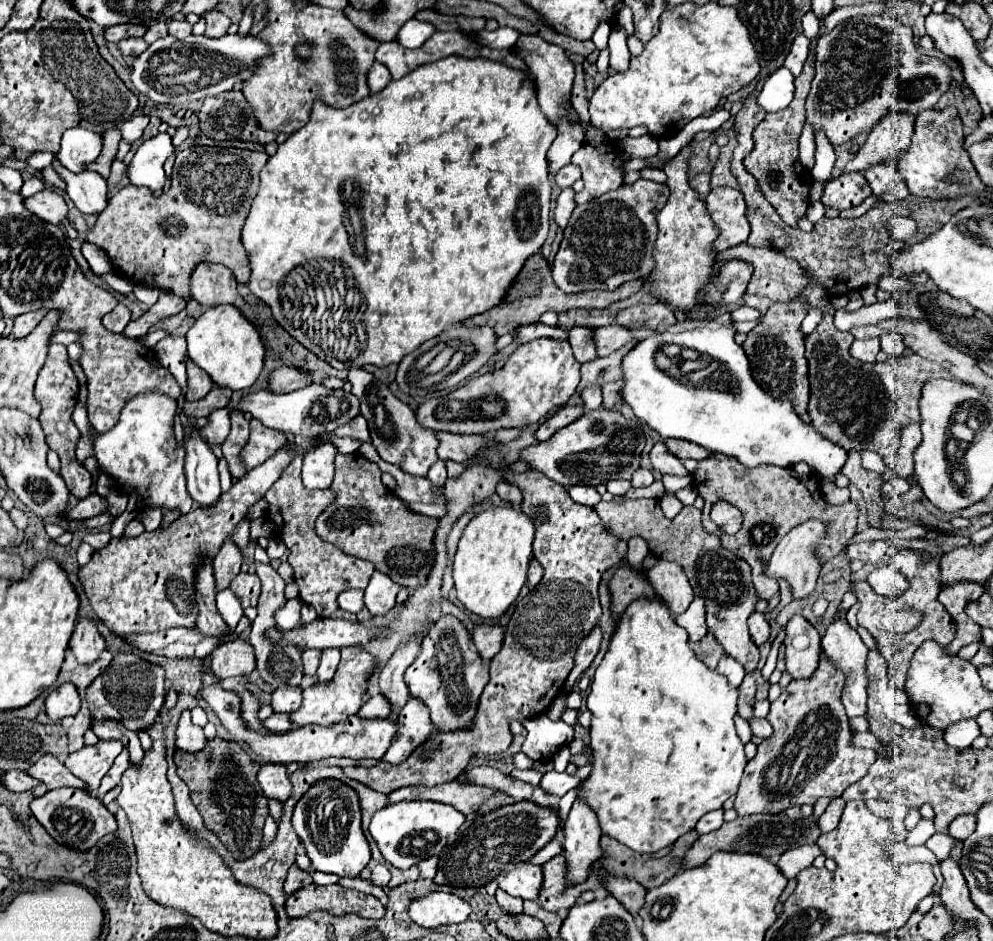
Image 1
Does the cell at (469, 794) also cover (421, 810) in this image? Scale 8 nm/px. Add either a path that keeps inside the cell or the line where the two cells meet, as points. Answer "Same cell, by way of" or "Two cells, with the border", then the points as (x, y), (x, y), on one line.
Two cells, with the border (389, 804), (414, 800), (438, 801), (439, 803), (452, 805), (466, 816)

